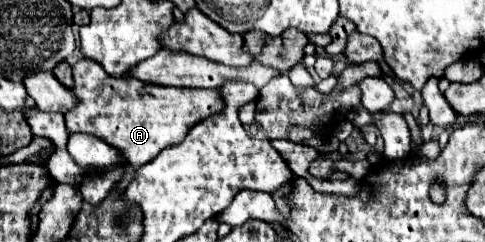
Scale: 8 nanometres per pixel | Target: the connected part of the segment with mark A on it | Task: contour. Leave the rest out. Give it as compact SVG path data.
M86 58L72 66L72 78L72 92L78 104L66 112L68 132L96 136L98 140L116 148L132 168L154 160L162 148L182 142L186 132L196 122L220 112L220 96L216 90L152 86L134 78L118 80L108 76L98 62Z

